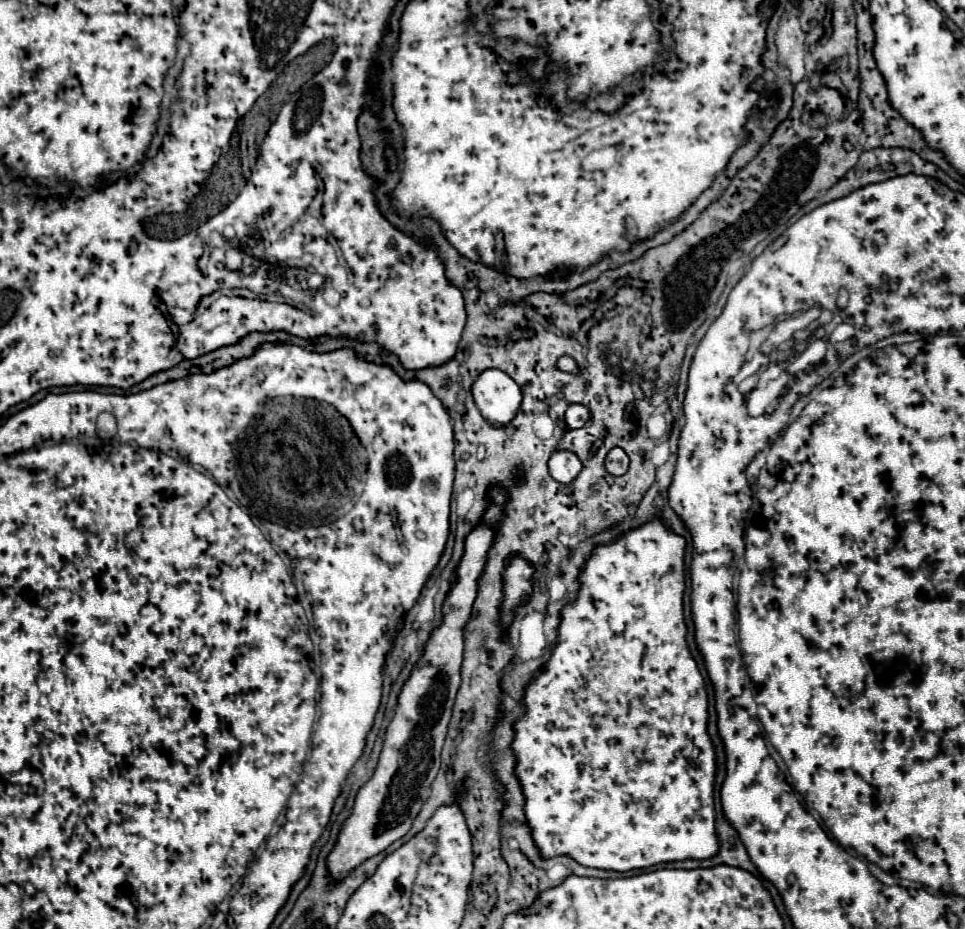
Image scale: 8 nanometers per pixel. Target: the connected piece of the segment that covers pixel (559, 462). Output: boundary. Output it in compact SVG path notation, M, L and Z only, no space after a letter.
M553 451L553 455L549 457L549 473L555 481L567 485L571 483L579 473L581 473L581 461L577 457L573 459L565 459L565 457L555 457L557 453Z

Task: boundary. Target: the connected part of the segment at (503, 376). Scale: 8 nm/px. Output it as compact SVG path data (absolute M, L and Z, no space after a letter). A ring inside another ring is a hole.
M487 369L473 383L473 399L481 415L493 425L507 425L519 411L521 405L521 387L503 371Z

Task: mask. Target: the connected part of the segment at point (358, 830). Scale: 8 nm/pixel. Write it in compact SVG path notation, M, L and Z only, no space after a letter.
M489 489L491 505L481 525L465 539L465 557L457 567L455 587L449 591L443 603L443 623L433 631L423 657L415 665L409 681L405 683L397 711L387 727L387 737L373 777L359 789L351 817L343 823L339 839L327 859L327 867L333 879L345 877L361 861L385 851L393 841L401 839L413 825L413 819L421 811L423 799L419 791L429 787L441 765L441 747L445 741L447 725L451 721L451 707L461 683L461 625L471 615L473 597L477 595L477 577L481 577L481 565L485 565L485 553L493 545L493 529L501 521L501 505L505 505L505 489Z

